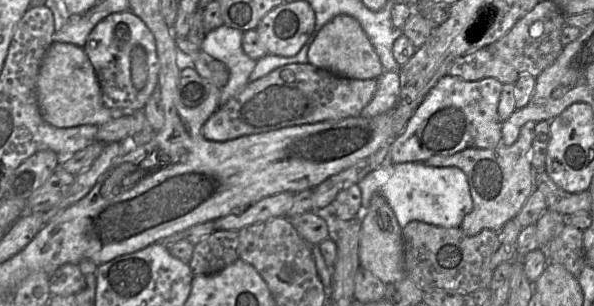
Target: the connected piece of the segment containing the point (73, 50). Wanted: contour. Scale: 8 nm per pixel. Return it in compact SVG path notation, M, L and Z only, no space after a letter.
M55 42L48 48L37 75L36 97L42 119L58 128L80 125L100 126L112 119L110 109L102 101L96 73L84 49L70 43Z

